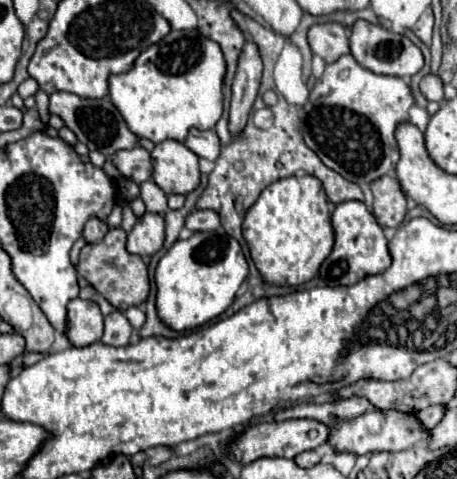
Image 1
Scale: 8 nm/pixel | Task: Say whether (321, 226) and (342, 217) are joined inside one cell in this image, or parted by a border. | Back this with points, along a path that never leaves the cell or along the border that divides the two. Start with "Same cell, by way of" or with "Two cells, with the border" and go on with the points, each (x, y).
Two cells, with the border (318, 276), (321, 264), (331, 254), (334, 246), (334, 232), (331, 222), (332, 208)

